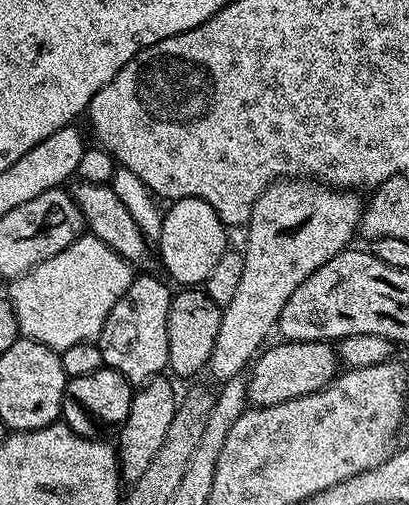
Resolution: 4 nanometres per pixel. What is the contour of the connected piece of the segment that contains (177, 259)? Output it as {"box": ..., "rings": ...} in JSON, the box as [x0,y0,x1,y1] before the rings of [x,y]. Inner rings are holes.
{"box":[157,198,228,285],"rings":[[[199,198],[179,199],[168,207],[171,208],[166,208],[157,240],[163,267],[179,285],[202,284],[209,277],[209,269],[217,265],[217,257],[228,250],[225,225],[220,221],[219,214]]]}

